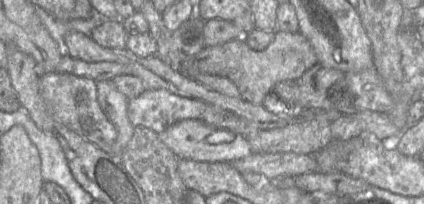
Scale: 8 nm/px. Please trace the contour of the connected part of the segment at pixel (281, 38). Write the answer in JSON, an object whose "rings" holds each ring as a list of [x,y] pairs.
{"rings":[[[277,30],[273,41],[262,51],[251,49],[244,38],[238,38],[212,47],[205,47],[198,54],[185,59],[178,72],[194,79],[200,74],[224,77],[238,88],[241,98],[262,105],[265,96],[274,86],[285,80],[298,80],[307,70],[319,64],[317,56],[305,36],[300,32],[289,33]]]}

